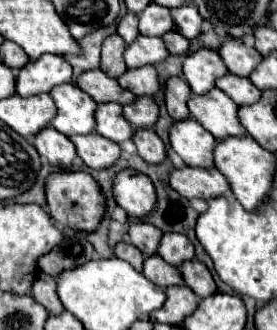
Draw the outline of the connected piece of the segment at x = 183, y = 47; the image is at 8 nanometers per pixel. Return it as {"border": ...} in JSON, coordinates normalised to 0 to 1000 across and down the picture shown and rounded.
{"border":[[[639,91],[603,97],[603,103],[588,109],[588,127],[596,127],[596,139],[603,139],[603,152],[610,152],[617,164],[661,170],[661,164],[682,158],[682,121],[675,121],[668,109],[653,109]]]}

